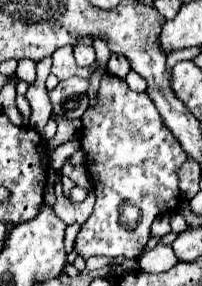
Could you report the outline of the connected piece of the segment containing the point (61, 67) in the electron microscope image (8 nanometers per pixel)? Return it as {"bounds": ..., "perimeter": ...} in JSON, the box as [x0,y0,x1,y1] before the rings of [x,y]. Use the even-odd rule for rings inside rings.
{"bounds":[51,45,98,81],"perimeter":[[[71,45],[57,49],[52,55],[51,73],[58,77],[60,81],[66,80],[72,76],[84,76],[90,78],[98,70],[98,64],[94,62],[88,68],[76,66],[73,56],[73,47]],[[70,58],[70,60],[68,60]]]}

